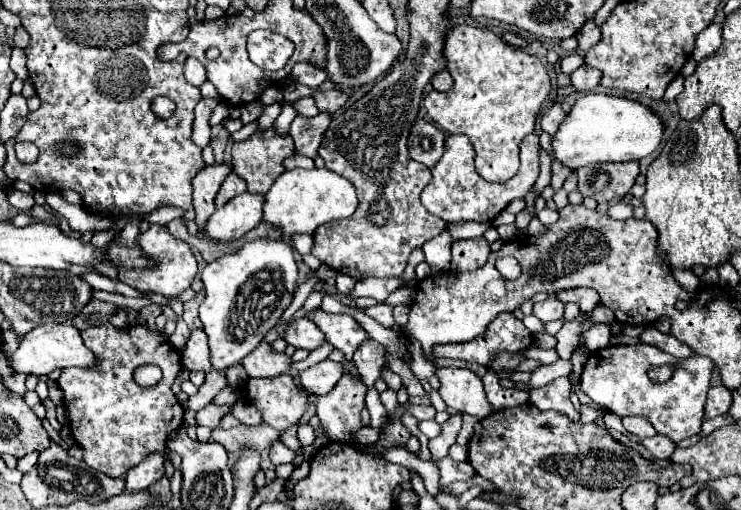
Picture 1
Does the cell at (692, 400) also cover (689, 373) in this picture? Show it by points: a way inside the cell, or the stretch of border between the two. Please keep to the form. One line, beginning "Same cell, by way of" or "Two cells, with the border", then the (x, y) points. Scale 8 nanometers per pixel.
Same cell, by way of (678, 390)

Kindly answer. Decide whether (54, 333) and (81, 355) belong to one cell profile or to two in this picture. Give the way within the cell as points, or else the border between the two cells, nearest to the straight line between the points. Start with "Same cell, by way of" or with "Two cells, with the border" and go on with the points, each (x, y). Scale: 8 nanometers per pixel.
Same cell, by way of (50, 340)

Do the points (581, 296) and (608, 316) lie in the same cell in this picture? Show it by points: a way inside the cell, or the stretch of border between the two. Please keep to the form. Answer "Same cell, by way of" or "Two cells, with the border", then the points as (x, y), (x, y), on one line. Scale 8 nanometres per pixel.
Two cells, with the border (590, 315), (594, 311), (594, 308), (596, 308), (596, 306), (599, 306), (601, 303)

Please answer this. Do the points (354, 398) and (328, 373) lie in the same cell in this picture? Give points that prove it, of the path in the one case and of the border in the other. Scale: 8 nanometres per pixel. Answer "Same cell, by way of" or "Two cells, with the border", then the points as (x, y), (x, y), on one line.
Two cells, with the border (313, 398), (323, 396), (324, 394), (331, 392), (336, 387), (336, 384), (339, 384), (339, 381), (342, 379), (342, 376), (345, 376), (345, 373)

